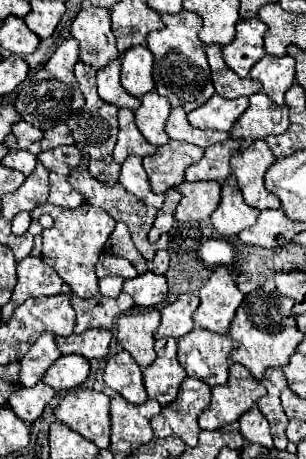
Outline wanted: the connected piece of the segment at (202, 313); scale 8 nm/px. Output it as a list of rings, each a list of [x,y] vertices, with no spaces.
[[[216,267],[200,289],[200,305],[194,311],[194,323],[214,333],[228,333],[230,321],[242,303],[244,293],[236,287],[226,267]]]

